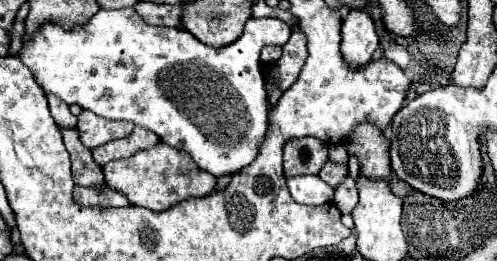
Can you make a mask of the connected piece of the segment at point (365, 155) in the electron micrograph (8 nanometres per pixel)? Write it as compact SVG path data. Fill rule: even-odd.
M371 123L359 125L351 135L351 145L347 145L347 151L359 157L361 173L371 179L391 179L387 149L389 141Z

